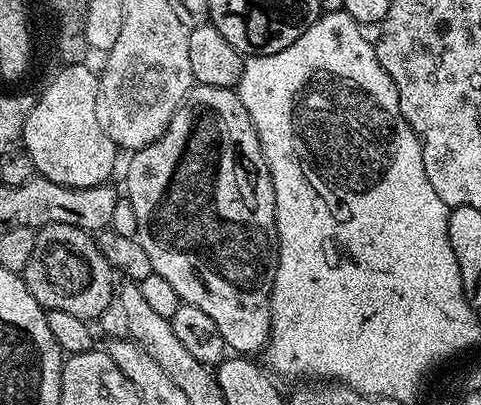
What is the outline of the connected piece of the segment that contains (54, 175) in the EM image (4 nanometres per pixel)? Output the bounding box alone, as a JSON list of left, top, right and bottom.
[22,65,118,188]

